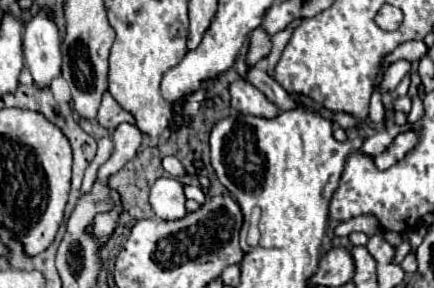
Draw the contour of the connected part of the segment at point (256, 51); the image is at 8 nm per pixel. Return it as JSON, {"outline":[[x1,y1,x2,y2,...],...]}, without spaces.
{"outline":[[258,26,256,30,252,30,252,42,250,42,250,52,248,52,248,66,254,66,260,58,266,58,270,54,272,48,272,40,266,34,266,30,262,26]]}

